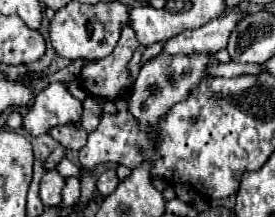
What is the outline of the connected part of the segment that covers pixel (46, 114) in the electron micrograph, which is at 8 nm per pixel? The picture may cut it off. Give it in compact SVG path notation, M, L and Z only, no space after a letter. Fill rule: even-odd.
M51 83L37 95L35 107L31 107L23 117L23 129L37 137L55 125L79 123L81 111L81 101L75 99L65 85Z

